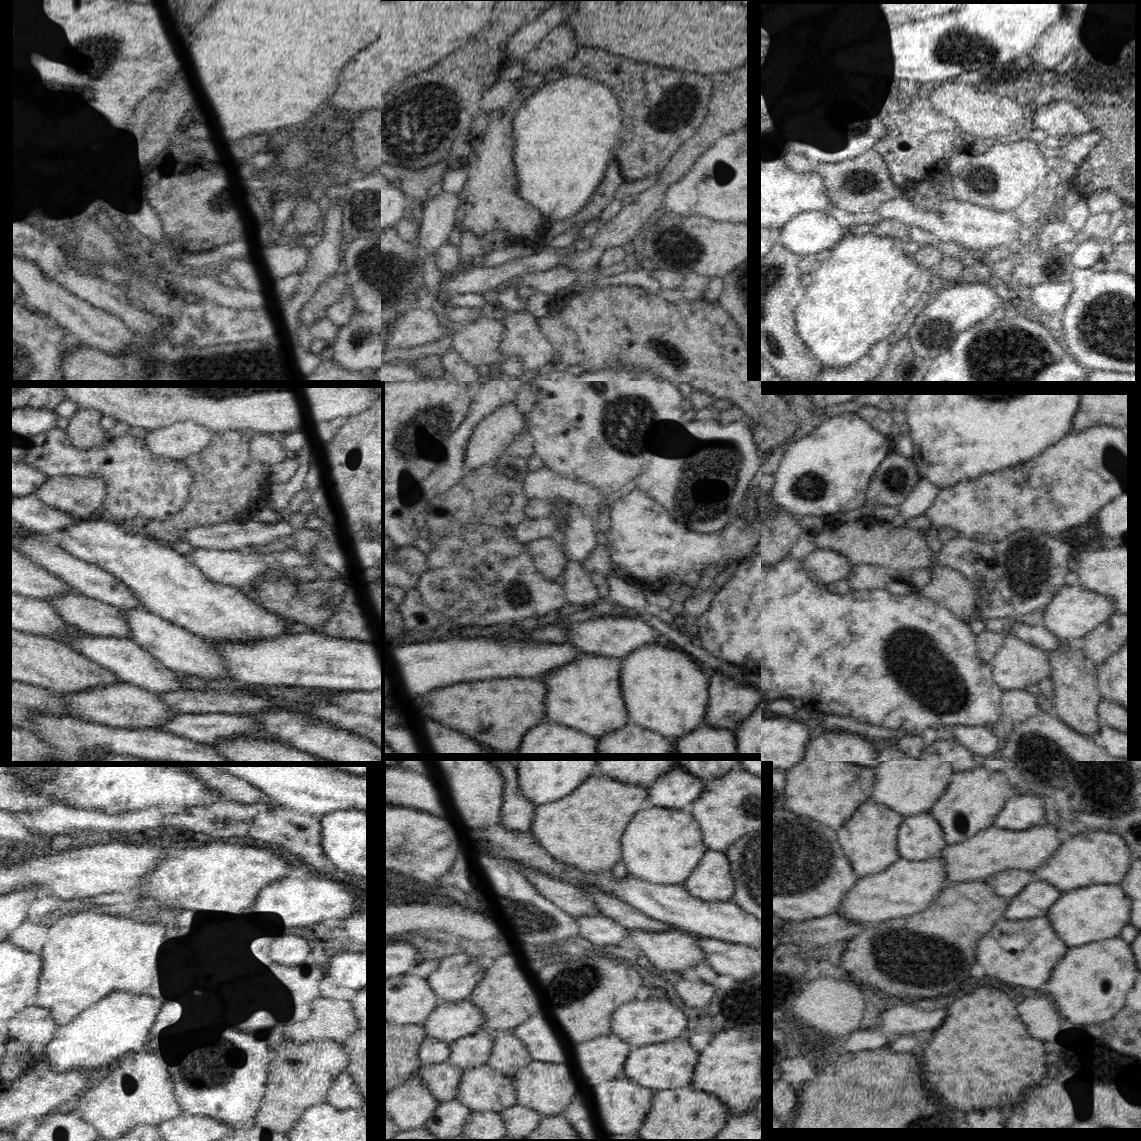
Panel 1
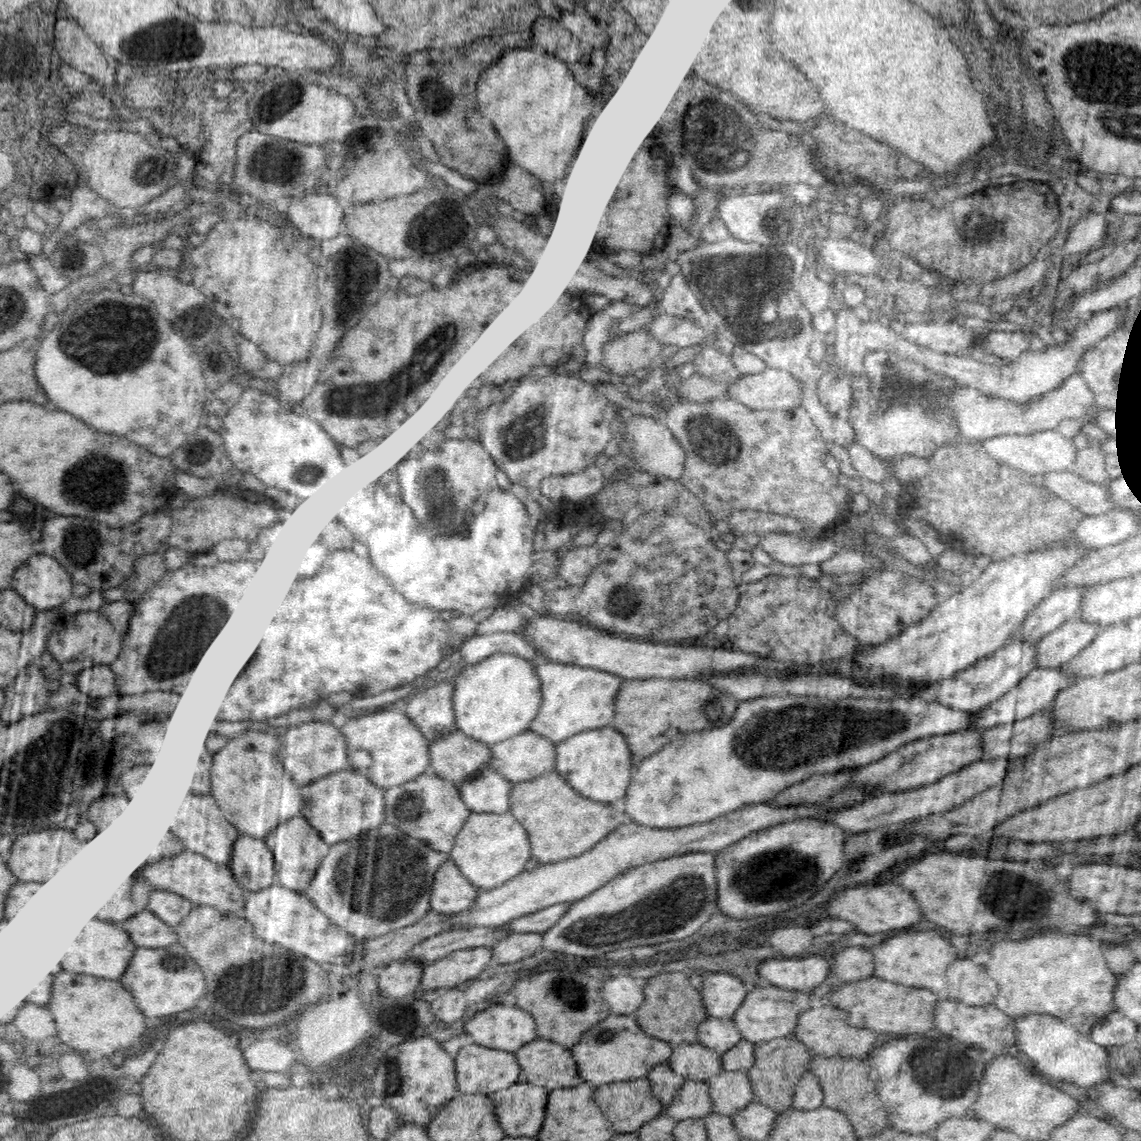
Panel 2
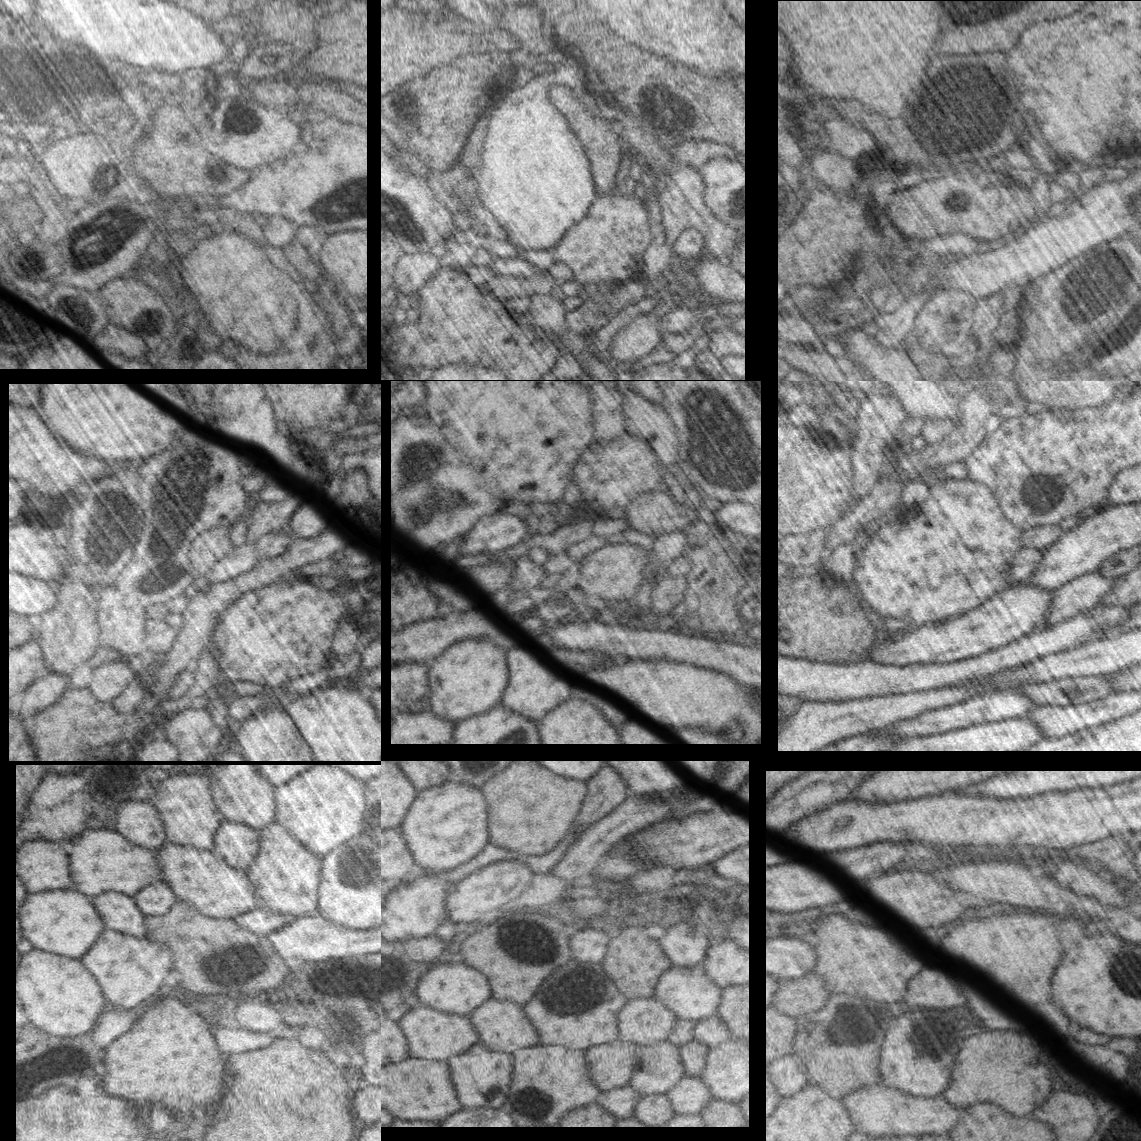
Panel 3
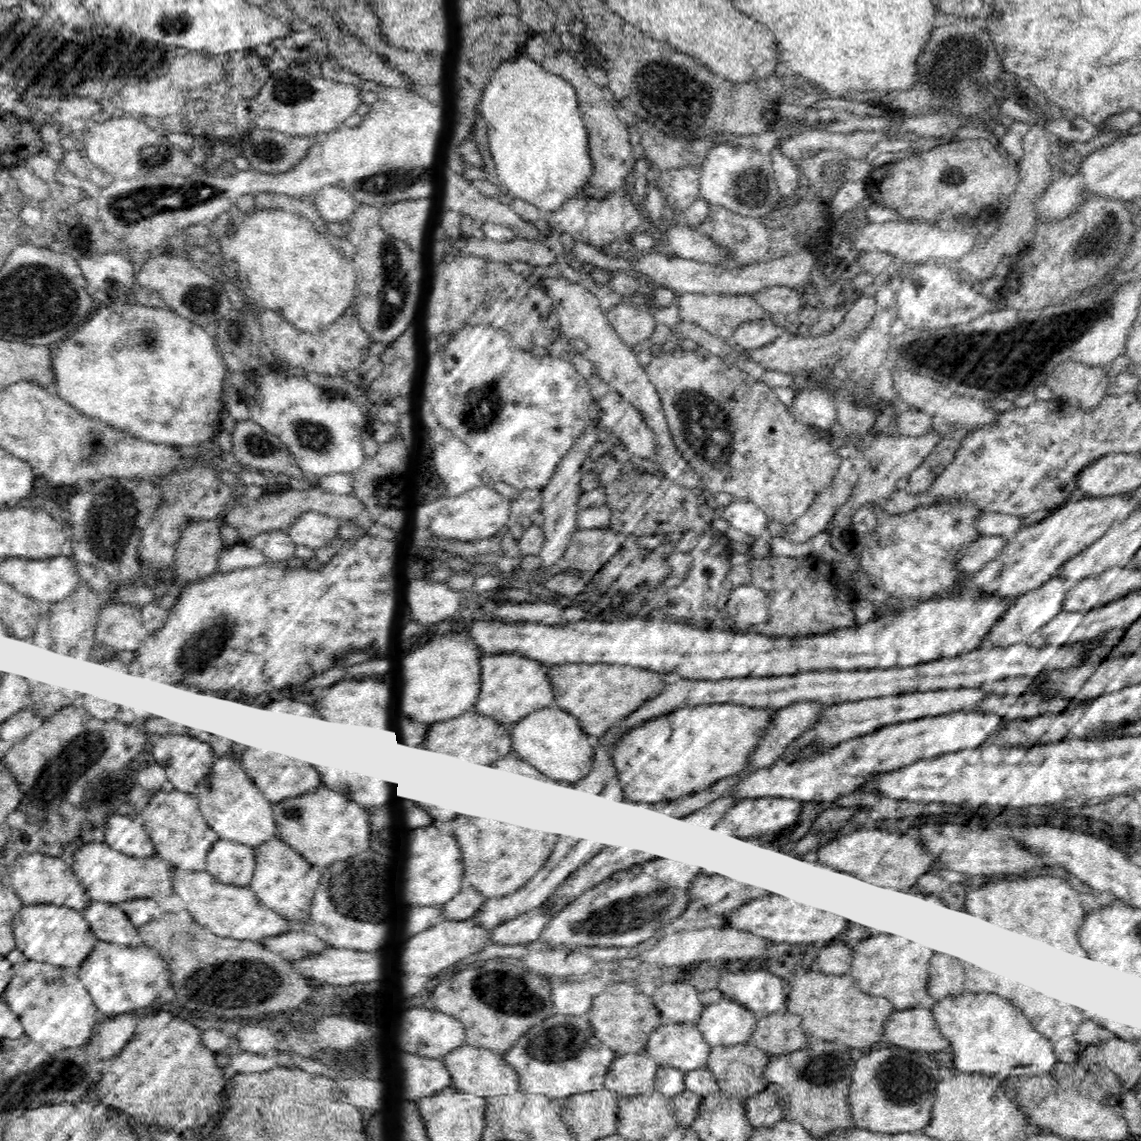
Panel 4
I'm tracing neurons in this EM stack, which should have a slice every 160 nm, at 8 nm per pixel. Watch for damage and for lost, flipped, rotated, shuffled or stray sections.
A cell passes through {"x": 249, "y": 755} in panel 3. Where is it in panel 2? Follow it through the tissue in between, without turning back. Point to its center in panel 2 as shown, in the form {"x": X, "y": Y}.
{"x": 308, "y": 751}

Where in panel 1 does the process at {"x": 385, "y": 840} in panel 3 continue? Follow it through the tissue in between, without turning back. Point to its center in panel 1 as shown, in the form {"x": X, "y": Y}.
{"x": 710, "y": 879}

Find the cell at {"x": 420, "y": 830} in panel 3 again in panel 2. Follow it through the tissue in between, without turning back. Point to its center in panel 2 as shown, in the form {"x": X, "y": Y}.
{"x": 492, "y": 850}

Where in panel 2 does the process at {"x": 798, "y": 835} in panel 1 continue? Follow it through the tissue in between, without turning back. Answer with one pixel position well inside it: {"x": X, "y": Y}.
{"x": 382, "y": 882}

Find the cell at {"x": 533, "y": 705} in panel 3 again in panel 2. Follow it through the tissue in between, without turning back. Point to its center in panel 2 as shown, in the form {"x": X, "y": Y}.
{"x": 575, "y": 700}

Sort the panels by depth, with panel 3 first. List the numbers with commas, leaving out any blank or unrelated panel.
3, 4, 1, 2

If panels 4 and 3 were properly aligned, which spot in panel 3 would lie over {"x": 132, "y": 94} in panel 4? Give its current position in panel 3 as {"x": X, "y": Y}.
{"x": 99, "y": 112}

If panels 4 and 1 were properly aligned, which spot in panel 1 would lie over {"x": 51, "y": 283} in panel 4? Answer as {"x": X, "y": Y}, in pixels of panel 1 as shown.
{"x": 1094, "y": 311}

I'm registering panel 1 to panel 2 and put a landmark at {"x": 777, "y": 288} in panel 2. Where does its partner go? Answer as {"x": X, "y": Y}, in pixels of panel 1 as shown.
{"x": 371, "y": 284}

